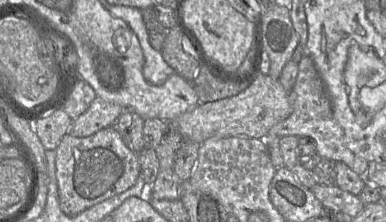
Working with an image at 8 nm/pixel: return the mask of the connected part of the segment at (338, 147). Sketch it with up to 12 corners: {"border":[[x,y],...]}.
{"border":[[311,57],[299,62],[292,113],[268,132],[315,140],[321,159],[364,178],[369,162],[344,143]]}

